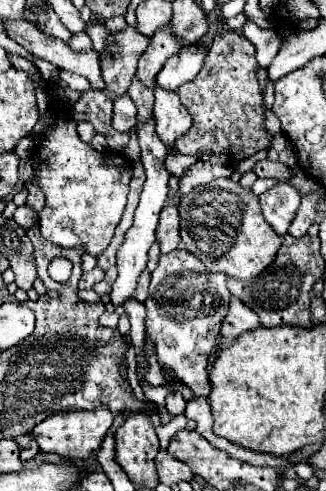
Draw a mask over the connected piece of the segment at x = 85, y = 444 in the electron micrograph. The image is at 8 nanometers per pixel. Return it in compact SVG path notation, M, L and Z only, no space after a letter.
M99 406L95 410L71 410L71 412L59 412L55 416L49 416L41 424L33 428L33 434L39 442L39 448L43 452L57 452L65 458L89 458L95 450L99 450L107 430L113 424L113 414L109 408Z

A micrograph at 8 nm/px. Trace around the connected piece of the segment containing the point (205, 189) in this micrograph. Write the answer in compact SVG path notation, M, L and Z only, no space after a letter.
M229 178L197 186L179 202L181 238L187 250L211 272L223 272L237 280L251 280L261 274L281 246L281 236L263 220L259 198Z

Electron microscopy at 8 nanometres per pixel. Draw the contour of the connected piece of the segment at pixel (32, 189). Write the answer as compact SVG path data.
M29 186L29 196L27 196L27 204L39 214L39 210L43 210L45 206L45 196L41 192L39 186Z

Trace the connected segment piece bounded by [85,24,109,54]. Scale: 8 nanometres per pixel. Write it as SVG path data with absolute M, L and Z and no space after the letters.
M89 24L85 32L87 32L87 34L89 34L89 38L93 40L93 48L101 54L101 52L103 52L103 48L105 48L105 38L107 38L109 30L107 30L103 24Z

